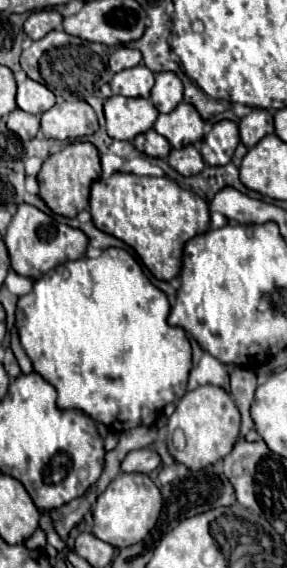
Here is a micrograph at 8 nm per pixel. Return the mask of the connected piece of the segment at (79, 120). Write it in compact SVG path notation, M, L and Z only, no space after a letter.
M83 100L55 104L41 116L41 132L45 138L79 138L93 134L97 128L97 116L93 108Z

